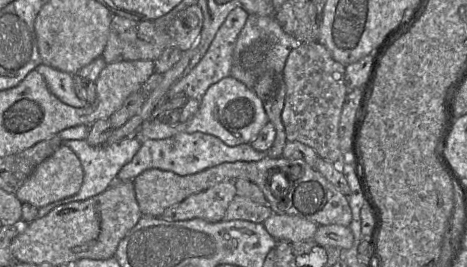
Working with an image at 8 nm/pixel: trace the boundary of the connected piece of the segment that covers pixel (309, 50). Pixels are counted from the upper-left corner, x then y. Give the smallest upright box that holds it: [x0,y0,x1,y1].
[281,42,347,163]

